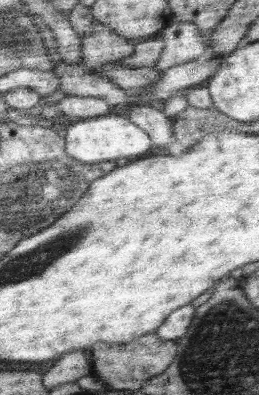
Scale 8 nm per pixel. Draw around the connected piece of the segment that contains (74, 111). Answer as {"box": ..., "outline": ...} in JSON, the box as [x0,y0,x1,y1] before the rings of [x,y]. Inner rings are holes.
{"box":[57,96,115,120],"outline":[[[67,96],[57,104],[59,112],[63,112],[64,116],[74,118],[74,120],[110,114],[115,106],[104,98],[90,96]]]}

